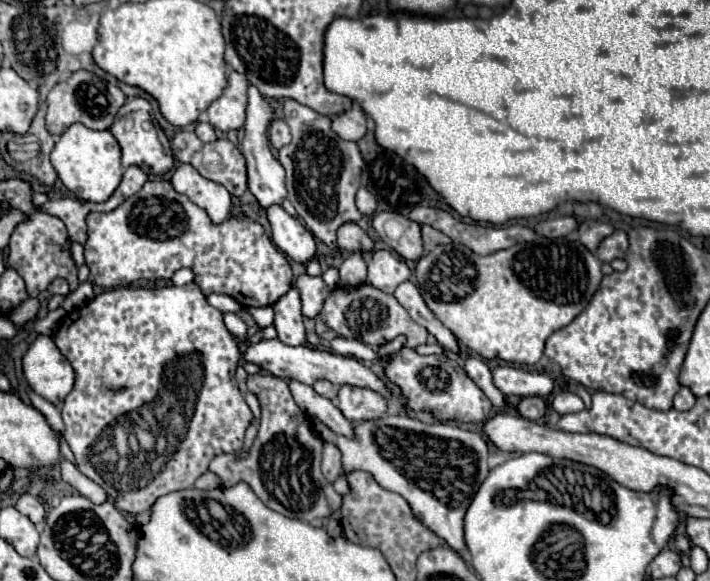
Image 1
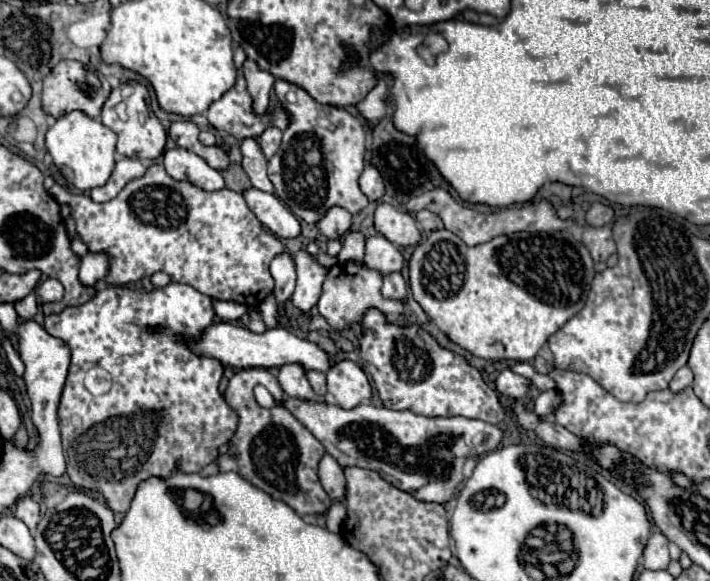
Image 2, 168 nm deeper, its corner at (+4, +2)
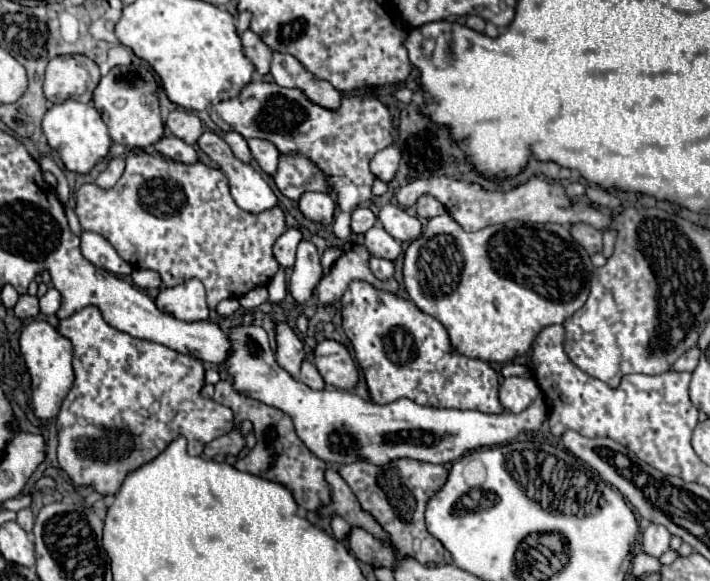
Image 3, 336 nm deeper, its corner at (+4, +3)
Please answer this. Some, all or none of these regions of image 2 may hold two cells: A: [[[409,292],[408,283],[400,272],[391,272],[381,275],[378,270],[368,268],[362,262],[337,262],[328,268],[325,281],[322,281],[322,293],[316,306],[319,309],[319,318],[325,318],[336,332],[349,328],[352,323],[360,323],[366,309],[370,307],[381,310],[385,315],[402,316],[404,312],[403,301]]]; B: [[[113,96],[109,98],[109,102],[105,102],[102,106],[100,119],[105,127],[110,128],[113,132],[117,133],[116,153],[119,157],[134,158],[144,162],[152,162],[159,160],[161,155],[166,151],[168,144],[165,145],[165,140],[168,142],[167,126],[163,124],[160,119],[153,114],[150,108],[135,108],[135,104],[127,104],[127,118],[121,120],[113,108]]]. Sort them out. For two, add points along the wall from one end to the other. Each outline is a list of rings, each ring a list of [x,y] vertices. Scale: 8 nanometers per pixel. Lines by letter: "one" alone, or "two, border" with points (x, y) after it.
A: two, border (383, 275), (380, 292), (385, 297), (402, 301)
B: one

